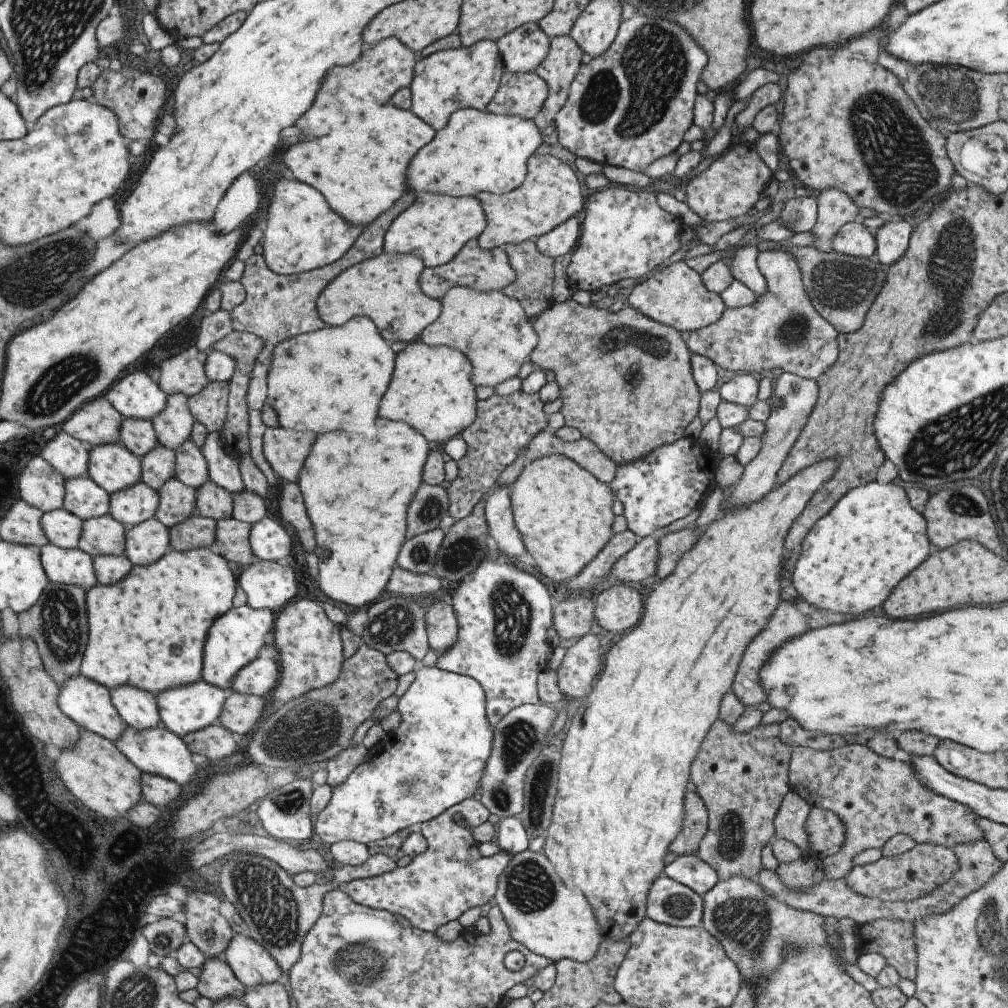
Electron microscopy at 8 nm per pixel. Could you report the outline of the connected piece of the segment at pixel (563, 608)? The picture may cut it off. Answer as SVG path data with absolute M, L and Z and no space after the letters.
M579 594L564 595L552 608L552 627L559 639L571 640L586 635L593 624L592 598Z

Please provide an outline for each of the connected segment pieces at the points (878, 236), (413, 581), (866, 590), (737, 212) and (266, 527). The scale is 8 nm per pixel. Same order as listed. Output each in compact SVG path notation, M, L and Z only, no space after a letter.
M891 219L879 226L874 236L879 262L887 266L895 262L905 252L912 233L904 219Z
M395 565L384 590L393 595L410 598L422 594L430 595L439 589L439 579L430 573L417 574Z
M873 481L849 490L829 514L813 524L801 542L791 586L807 606L857 618L879 606L893 586L919 566L927 554L926 520L913 510L899 486Z
M737 143L727 148L706 170L683 186L685 203L703 221L719 222L739 217L743 219L746 212L759 200L761 190L771 177L771 171L757 155L754 145Z
M266 515L250 526L248 541L253 556L259 560L281 560L291 550L291 538L287 532Z

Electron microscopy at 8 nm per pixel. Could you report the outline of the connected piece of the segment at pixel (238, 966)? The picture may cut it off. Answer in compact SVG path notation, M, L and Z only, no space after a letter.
M233 932L224 948L223 959L244 989L275 982L282 975L269 953L241 933Z

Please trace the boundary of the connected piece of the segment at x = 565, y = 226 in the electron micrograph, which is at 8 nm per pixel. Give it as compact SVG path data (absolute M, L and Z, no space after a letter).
M569 217L565 222L534 239L537 250L552 259L571 253L579 236L579 226L576 217Z

